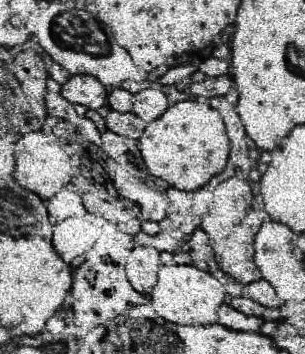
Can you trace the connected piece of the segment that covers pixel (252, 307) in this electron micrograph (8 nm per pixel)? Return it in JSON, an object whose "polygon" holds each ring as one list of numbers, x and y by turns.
{"polygon":[[246,297,230,299,230,305,232,305,238,313,242,313,242,315,252,315,252,317,256,317,256,315,258,315,258,313,262,313,262,311,266,311,266,309,258,307,256,303,252,303,252,301,250,301,250,299,246,299]]}

